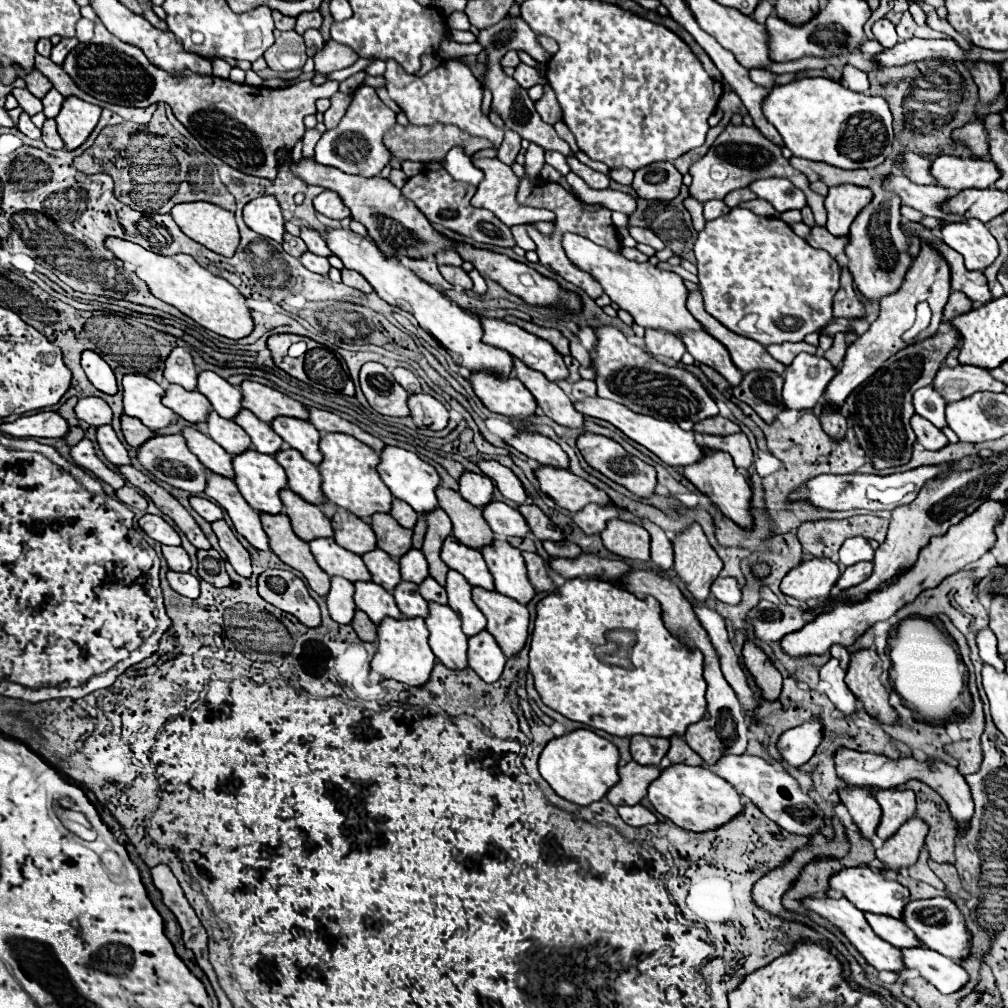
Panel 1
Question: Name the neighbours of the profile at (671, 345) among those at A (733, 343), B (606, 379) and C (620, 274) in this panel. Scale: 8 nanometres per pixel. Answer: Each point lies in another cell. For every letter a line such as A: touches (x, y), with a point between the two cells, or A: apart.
A: apart
B: touches (656, 357)
C: touches (663, 331)

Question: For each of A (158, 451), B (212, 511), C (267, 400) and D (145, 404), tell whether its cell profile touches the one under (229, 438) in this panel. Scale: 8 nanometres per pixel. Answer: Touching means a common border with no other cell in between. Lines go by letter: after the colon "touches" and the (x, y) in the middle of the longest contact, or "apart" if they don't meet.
A: apart
B: apart
C: apart
D: apart

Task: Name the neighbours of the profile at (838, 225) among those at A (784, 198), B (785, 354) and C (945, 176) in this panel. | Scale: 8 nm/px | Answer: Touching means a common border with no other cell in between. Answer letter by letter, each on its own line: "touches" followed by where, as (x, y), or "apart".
A: apart
B: apart
C: apart

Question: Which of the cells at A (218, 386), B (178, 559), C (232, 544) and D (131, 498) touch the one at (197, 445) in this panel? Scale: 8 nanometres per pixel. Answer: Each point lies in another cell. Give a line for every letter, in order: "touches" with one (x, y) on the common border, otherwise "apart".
A: apart
B: apart
C: apart
D: apart

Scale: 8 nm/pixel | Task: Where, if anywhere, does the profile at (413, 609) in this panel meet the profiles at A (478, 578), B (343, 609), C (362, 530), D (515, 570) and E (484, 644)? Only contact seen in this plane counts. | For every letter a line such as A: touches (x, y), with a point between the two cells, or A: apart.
A: apart
B: apart
C: apart
D: apart
E: apart

